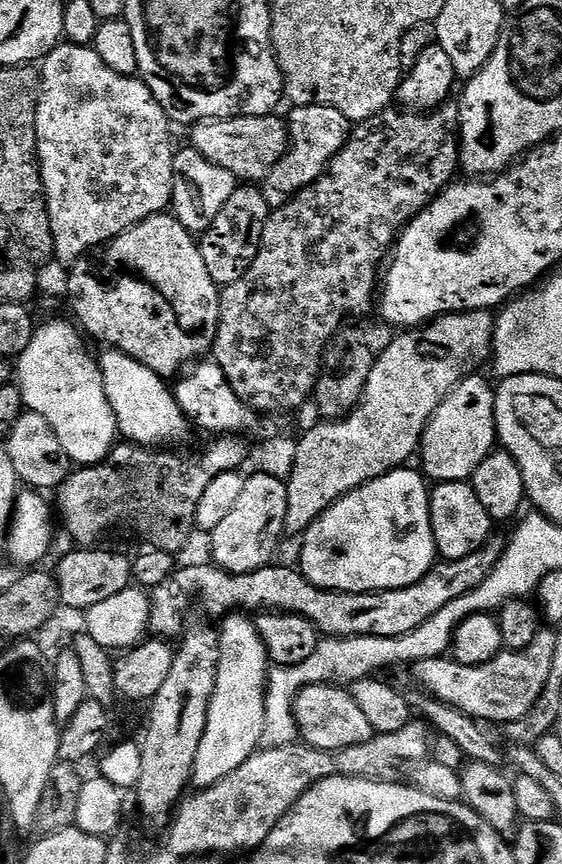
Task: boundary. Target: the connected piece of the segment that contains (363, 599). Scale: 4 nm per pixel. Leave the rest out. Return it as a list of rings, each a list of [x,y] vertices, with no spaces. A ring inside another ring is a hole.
[[[493,535],[474,554],[466,554],[466,558],[457,560],[437,562],[418,582],[385,592],[331,592],[314,586],[314,582],[307,580],[304,573],[295,567],[283,568],[279,562],[246,574],[227,572],[211,562],[192,564],[189,568],[180,566],[169,580],[162,582],[162,586],[151,589],[152,605],[148,627],[151,635],[156,638],[183,636],[189,623],[188,611],[197,600],[216,618],[223,618],[229,613],[256,614],[261,610],[293,612],[302,618],[310,618],[316,629],[328,638],[405,636],[418,630],[426,618],[434,618],[434,614],[438,614],[442,606],[454,602],[454,598],[462,598],[462,594],[470,594],[474,586],[482,586],[486,574],[494,570],[498,558],[504,553],[505,543],[503,535]]]

